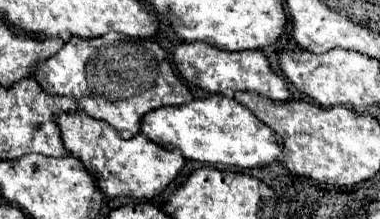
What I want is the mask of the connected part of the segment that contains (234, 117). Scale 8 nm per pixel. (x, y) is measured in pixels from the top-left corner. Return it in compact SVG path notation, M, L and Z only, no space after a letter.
M210 95L206 99L192 99L190 103L176 105L176 107L160 107L156 111L146 113L140 119L140 133L148 137L150 141L162 145L164 149L178 149L186 159L202 161L208 165L228 165L228 167L260 167L272 163L282 153L282 141L276 137L276 133L264 125L254 113L244 109L238 101L226 97L226 95Z

